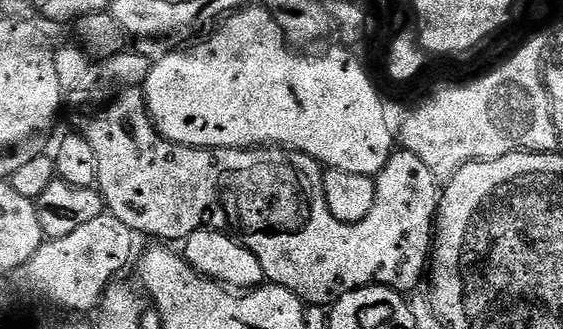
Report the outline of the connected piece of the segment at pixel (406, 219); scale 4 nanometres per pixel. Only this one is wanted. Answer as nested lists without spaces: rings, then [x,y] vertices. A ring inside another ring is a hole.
[[[118,51],[97,63],[87,64],[86,70],[76,79],[74,85],[68,89],[68,105],[70,101],[70,113],[74,116],[74,125],[77,132],[92,147],[92,152],[96,157],[96,175],[98,180],[96,188],[102,195],[102,204],[108,210],[109,216],[120,219],[120,223],[128,223],[136,235],[142,233],[146,237],[159,237],[159,242],[174,243],[170,241],[185,242],[187,237],[193,235],[197,229],[215,229],[221,233],[229,233],[235,241],[242,244],[245,249],[252,251],[256,259],[260,261],[260,267],[264,271],[266,281],[272,285],[279,285],[292,295],[299,297],[307,306],[321,305],[329,307],[338,301],[346,293],[351,293],[357,289],[363,289],[369,285],[383,285],[389,289],[397,289],[399,293],[406,295],[418,285],[418,280],[423,280],[428,269],[428,262],[432,256],[432,234],[436,224],[436,214],[438,211],[439,190],[434,190],[436,179],[416,155],[412,155],[403,149],[395,150],[391,153],[388,163],[376,175],[376,202],[372,205],[371,211],[363,220],[356,224],[346,224],[340,219],[336,219],[328,211],[326,199],[322,196],[320,188],[319,173],[320,166],[317,161],[313,161],[307,153],[297,153],[295,149],[284,149],[281,147],[251,147],[249,149],[193,149],[177,145],[171,141],[165,141],[154,130],[150,123],[150,114],[146,112],[146,98],[144,96],[144,82],[147,73],[150,71],[151,62],[142,54],[133,51]]]

